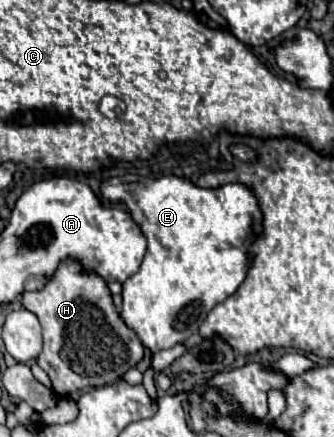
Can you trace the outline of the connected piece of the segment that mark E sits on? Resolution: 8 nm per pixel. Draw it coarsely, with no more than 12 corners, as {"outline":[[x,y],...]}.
{"outline":[[108,181],[148,247],[122,319],[152,351],[198,333],[250,269],[244,183]]}

